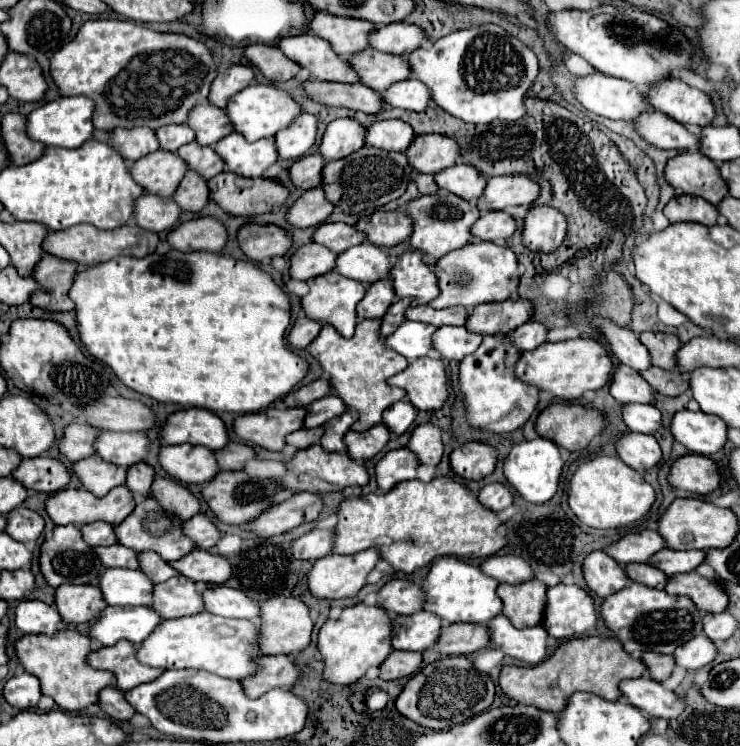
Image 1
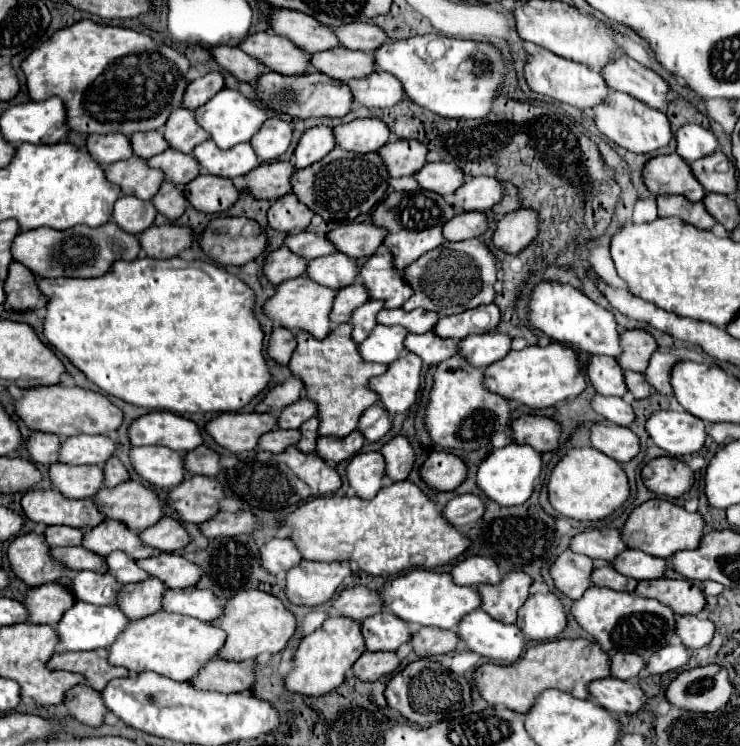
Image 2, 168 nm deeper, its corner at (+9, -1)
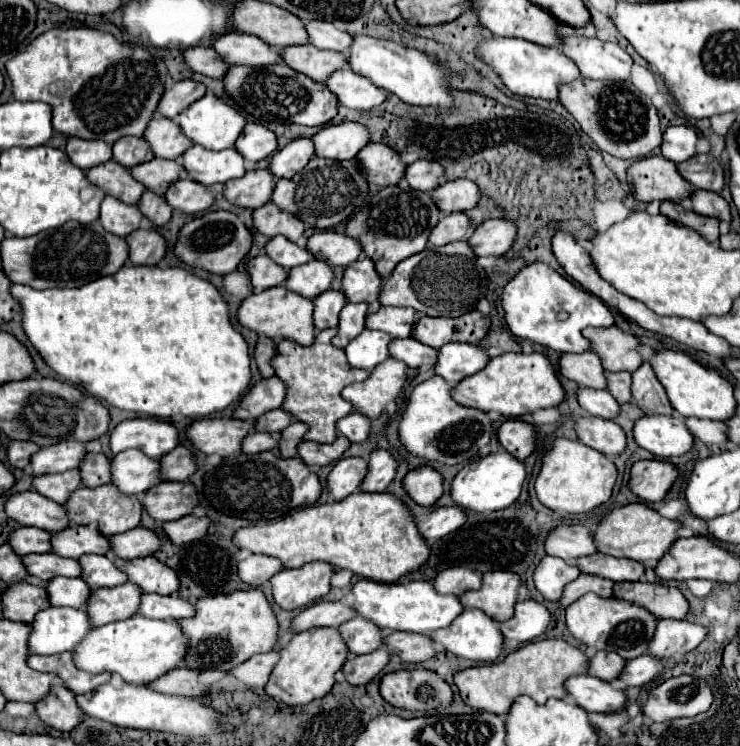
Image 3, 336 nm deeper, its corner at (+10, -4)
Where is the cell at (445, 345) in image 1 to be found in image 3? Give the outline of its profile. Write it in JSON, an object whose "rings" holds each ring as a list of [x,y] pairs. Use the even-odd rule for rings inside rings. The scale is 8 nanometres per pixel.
{"rings":[[[413,337],[393,339],[393,345],[389,345],[389,349],[393,349],[393,357],[395,359],[407,363],[409,367],[435,365],[437,363],[437,355],[439,355],[437,349],[423,345],[417,339],[413,339]]]}

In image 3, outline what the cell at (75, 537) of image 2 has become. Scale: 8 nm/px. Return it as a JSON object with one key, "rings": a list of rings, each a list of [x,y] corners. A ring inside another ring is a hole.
{"rings":[[[19,527],[9,537],[9,543],[13,545],[13,549],[17,549],[19,555],[49,553],[49,551],[53,551],[51,541],[53,541],[53,533],[39,529],[39,527]]]}

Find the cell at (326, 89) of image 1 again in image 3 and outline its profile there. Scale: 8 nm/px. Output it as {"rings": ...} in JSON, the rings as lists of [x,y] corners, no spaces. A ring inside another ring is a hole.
{"rings":[[[267,65],[261,69],[231,67],[225,75],[225,89],[235,99],[241,111],[263,123],[297,123],[297,125],[327,125],[335,115],[339,101],[329,93],[325,83],[315,83],[307,75],[289,65]]]}

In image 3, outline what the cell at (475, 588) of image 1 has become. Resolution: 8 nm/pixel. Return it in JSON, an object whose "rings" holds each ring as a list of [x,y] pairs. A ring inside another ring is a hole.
{"rings":[[[361,579],[353,585],[351,593],[351,605],[355,607],[355,611],[365,619],[375,621],[375,625],[385,631],[409,631],[429,635],[441,627],[447,627],[465,609],[457,595],[437,593],[431,581],[411,581],[407,585],[401,585]]]}

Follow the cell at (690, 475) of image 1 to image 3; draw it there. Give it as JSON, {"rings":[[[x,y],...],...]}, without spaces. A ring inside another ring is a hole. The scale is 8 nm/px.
{"rings":[[[637,461],[631,467],[631,491],[645,501],[663,501],[677,481],[677,467],[667,461]]]}

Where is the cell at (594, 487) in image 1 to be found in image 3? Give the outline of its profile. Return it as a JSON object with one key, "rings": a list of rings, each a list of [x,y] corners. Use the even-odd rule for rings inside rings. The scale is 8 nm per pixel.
{"rings":[[[557,439],[551,451],[543,457],[543,465],[535,481],[535,491],[539,501],[551,511],[577,515],[577,513],[589,513],[601,503],[609,501],[615,483],[617,483],[617,467],[609,457],[601,455],[599,451],[579,441]]]}

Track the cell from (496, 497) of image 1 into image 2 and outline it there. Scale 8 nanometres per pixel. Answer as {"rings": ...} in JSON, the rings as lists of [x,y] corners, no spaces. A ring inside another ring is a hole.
{"rings":[[[474,494],[454,496],[442,508],[444,520],[448,520],[456,528],[464,526],[464,524],[470,524],[470,522],[476,522],[478,518],[482,518],[482,514],[484,514],[484,502]]]}

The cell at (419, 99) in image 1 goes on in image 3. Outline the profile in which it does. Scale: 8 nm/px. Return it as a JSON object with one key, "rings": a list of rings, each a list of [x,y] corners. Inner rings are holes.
{"rings":[[[341,69],[329,77],[327,87],[339,97],[339,103],[349,109],[369,111],[387,99],[387,91],[377,87],[363,75],[353,73],[351,69]]]}

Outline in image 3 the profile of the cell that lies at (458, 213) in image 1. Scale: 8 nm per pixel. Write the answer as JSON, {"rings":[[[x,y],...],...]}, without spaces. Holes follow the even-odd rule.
{"rings":[[[385,187],[381,189],[369,205],[353,215],[347,223],[347,235],[361,241],[363,251],[369,259],[375,261],[377,273],[387,279],[399,261],[421,253],[427,247],[429,235],[433,227],[439,223],[441,211],[435,205],[431,193],[401,189],[401,187]]]}

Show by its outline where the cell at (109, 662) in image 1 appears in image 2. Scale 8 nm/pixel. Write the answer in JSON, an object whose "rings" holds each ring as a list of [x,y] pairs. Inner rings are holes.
{"rings":[[[104,648],[90,650],[90,652],[62,652],[62,654],[54,654],[48,660],[48,668],[50,670],[68,670],[68,672],[82,674],[86,678],[86,682],[96,692],[102,692],[104,686],[112,678],[128,676],[126,668],[110,666],[106,656],[108,656],[108,652]]]}

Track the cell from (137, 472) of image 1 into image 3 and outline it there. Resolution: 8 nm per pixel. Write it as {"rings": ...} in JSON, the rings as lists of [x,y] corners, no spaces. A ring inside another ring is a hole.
{"rings":[[[87,453],[85,461],[79,465],[81,479],[85,487],[101,487],[111,483],[111,461],[103,453]]]}

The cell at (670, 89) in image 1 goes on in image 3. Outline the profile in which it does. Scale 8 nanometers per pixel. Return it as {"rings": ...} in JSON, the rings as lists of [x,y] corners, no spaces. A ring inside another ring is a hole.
{"rings":[[[573,35],[563,37],[563,53],[575,61],[581,75],[587,79],[607,79],[607,81],[629,81],[633,59],[615,43],[603,43],[599,39],[579,39]]]}

